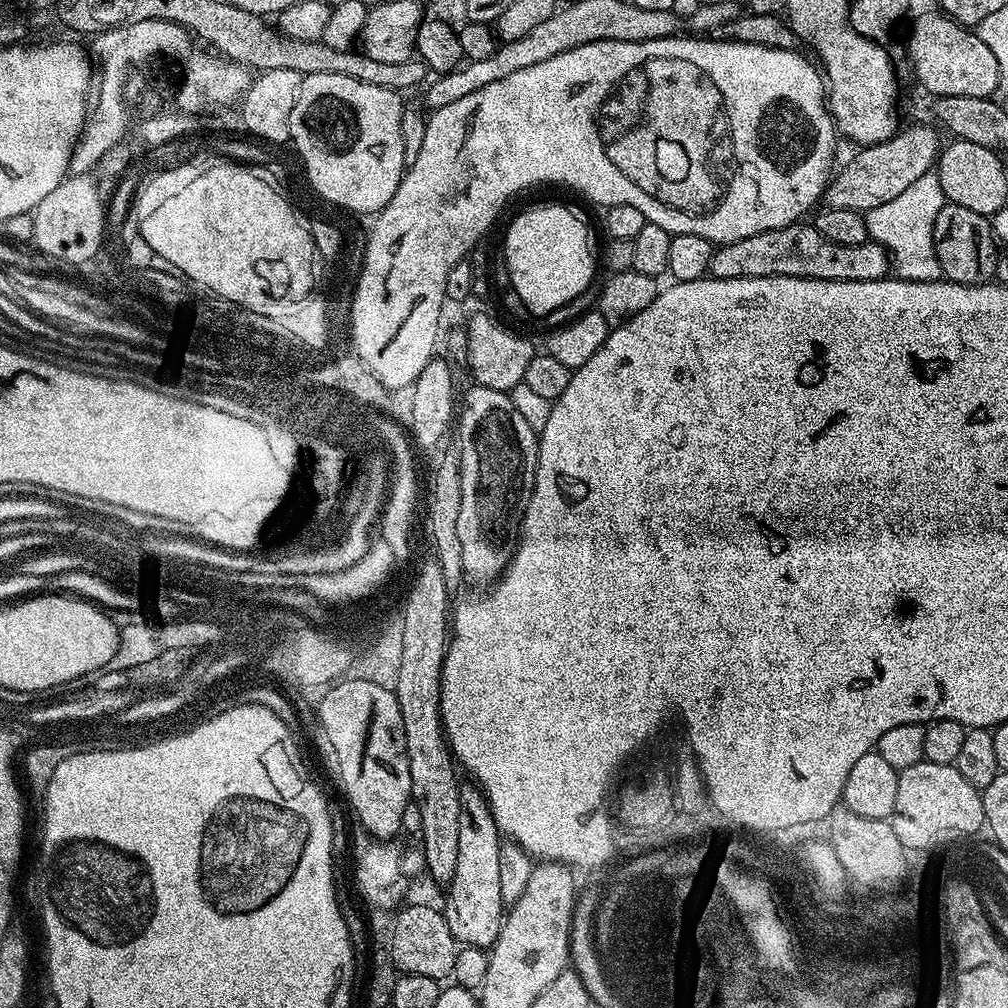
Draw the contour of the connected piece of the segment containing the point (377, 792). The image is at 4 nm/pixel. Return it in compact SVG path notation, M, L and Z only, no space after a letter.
M341 680L323 693L320 700L320 728L323 739L328 740L337 752L340 767L338 779L344 787L347 807L356 811L360 824L380 842L388 842L400 832L404 811L409 811L412 799L410 762L406 754L406 730L402 730L402 710L398 710L395 691L382 689L371 682Z

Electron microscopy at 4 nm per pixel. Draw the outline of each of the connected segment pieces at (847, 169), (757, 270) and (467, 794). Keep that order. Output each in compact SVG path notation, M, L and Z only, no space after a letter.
M930 125L901 127L886 142L861 147L856 157L829 179L828 187L824 189L823 203L828 208L854 210L863 214L876 206L890 203L912 182L933 169L941 149L940 136Z
M797 222L719 245L713 251L708 272L718 278L743 276L797 276L834 282L874 282L890 272L889 250L875 242L862 245L839 245L827 240L812 222Z
M461 787L460 821L458 822L458 867L454 870L452 883L447 885L448 901L442 904L450 934L461 945L491 949L499 937L506 917L501 883L499 882L499 850L502 833L497 828L492 811L488 809L488 798L479 787Z

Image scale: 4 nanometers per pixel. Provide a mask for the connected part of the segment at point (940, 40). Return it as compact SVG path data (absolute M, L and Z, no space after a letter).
M939 10L928 12L925 16L920 16L912 24L912 29L908 32L908 56L912 59L912 64L916 67L916 76L920 79L920 84L925 93L933 97L941 96L969 96L970 98L995 97L996 87L1002 84L1000 71L998 70L998 58L994 58L994 53L982 38L971 27L959 24L957 20L944 15Z

